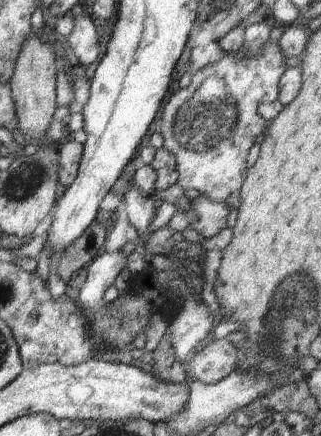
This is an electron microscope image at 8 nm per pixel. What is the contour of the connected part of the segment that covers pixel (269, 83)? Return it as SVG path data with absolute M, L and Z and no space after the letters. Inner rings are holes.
M270 40L264 43L258 57L244 56L237 62L234 52L230 52L218 63L195 71L189 87L175 92L166 105L162 105L162 125L158 126L158 131L164 139L163 148L176 158L177 183L184 191L194 189L212 201L238 209L241 185L247 176L246 157L266 125L259 107L278 100L278 83L288 69L283 63L284 58L279 43Z

